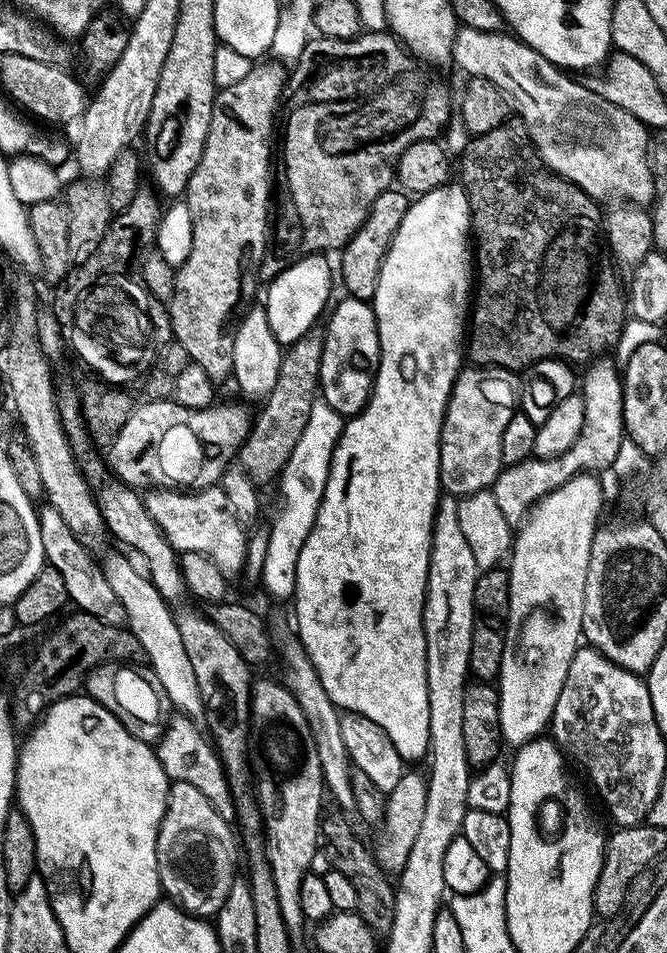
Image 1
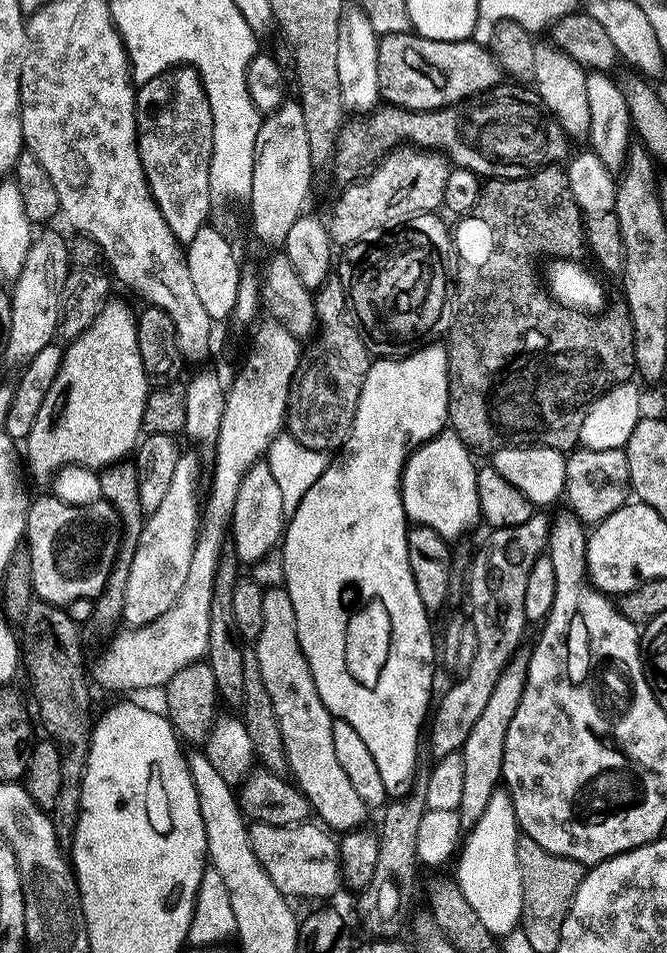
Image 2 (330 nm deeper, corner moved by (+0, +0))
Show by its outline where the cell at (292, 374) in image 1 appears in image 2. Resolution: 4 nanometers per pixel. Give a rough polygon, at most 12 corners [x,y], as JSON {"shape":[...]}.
{"shape":[[406,146],[343,189],[326,224],[347,250],[444,208],[453,171]]}

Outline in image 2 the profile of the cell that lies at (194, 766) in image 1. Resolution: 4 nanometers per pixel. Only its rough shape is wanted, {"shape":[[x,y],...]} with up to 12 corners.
{"shape":[[312,822],[251,825],[254,854],[286,897],[345,887],[340,845]]}

